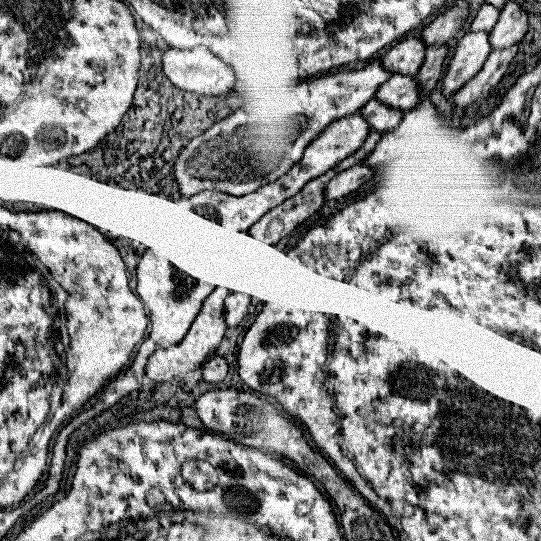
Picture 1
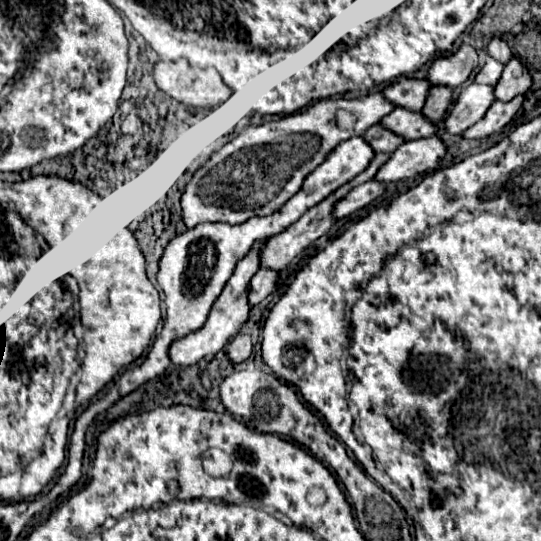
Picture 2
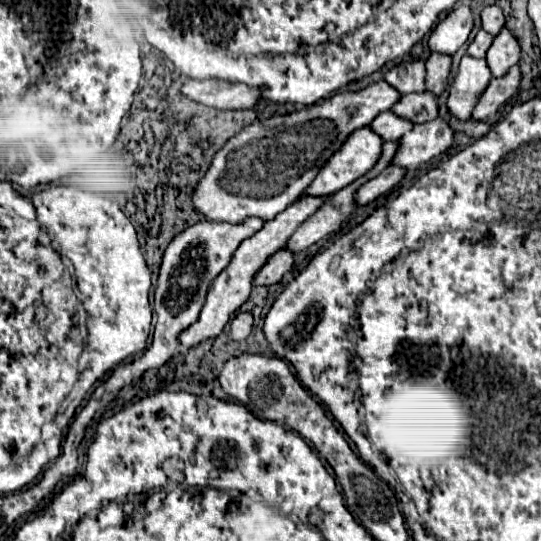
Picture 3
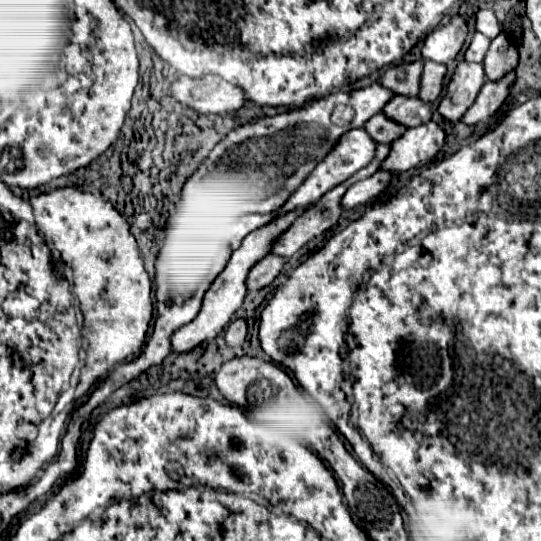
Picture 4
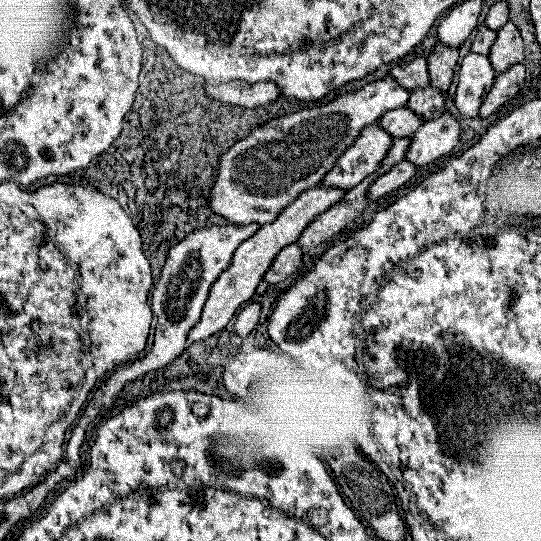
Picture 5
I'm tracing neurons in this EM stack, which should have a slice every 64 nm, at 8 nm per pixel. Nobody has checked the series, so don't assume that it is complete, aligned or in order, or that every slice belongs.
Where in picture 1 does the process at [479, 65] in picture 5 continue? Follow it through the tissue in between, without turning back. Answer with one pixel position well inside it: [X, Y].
[474, 50]

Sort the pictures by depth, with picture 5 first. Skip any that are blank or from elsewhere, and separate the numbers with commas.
5, 3, 4, 2, 1

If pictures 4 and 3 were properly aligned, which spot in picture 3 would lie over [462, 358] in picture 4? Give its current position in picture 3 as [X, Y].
[462, 358]

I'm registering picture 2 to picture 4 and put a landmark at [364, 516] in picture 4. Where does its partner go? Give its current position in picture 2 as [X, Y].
[369, 523]

